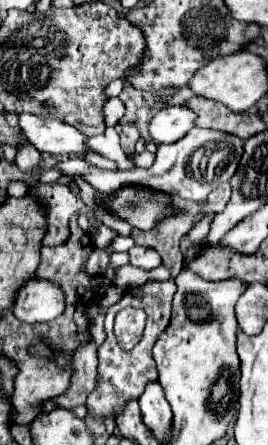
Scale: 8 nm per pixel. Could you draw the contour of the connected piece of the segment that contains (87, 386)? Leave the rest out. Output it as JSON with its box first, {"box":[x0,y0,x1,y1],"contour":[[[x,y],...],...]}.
{"box":[54,339,98,409],"contour":[[[88,339],[84,345],[80,345],[73,356],[74,373],[68,391],[62,397],[56,397],[54,403],[66,409],[74,409],[86,403],[88,393],[96,387],[96,365],[98,365],[96,343],[94,339]]]}

